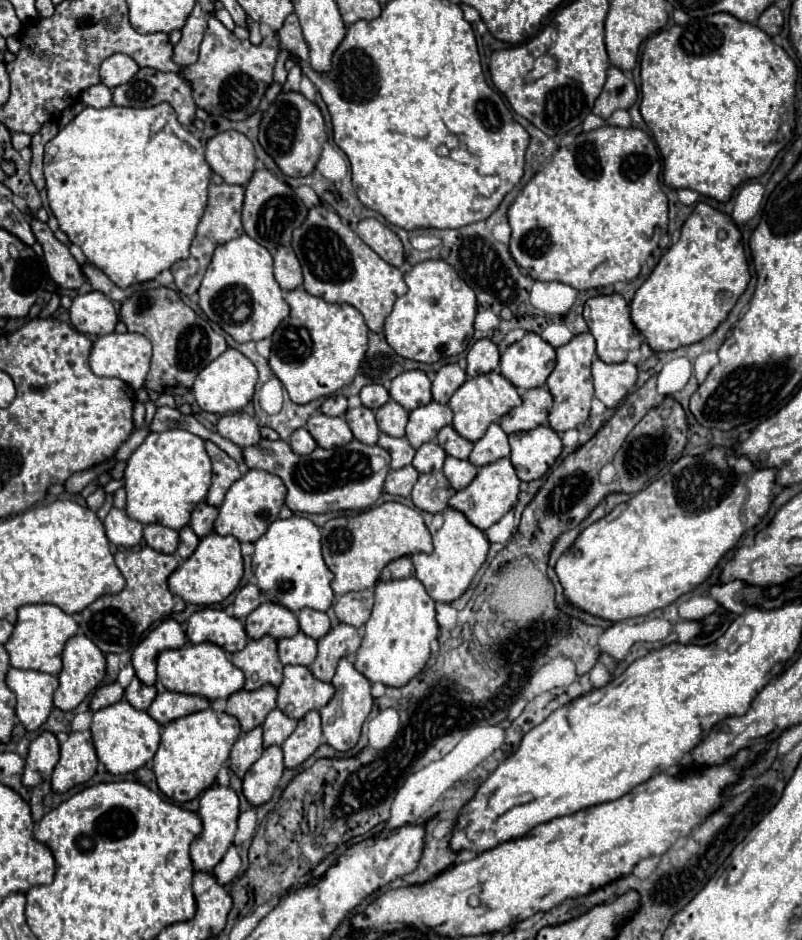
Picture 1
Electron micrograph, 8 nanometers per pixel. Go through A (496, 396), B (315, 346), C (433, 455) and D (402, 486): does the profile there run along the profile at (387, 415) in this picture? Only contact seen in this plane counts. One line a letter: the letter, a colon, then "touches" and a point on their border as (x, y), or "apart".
A: apart
B: apart
C: apart
D: apart

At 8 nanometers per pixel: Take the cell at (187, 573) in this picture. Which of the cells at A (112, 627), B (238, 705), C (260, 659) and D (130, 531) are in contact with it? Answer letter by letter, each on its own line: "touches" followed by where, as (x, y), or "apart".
A: touches (169, 588)
B: apart
C: apart
D: apart

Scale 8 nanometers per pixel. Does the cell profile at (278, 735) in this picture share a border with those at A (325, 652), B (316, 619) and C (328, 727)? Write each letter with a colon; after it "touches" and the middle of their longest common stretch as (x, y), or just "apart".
A: apart
B: apart
C: apart

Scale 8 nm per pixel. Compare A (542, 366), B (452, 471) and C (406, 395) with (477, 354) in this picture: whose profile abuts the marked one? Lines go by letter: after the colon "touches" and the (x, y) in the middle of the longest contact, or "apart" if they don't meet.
A: touches (499, 361)
B: apart
C: apart

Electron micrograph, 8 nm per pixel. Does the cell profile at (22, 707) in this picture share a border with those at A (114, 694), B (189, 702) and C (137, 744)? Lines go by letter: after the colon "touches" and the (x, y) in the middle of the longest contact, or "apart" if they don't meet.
A: apart
B: apart
C: apart

